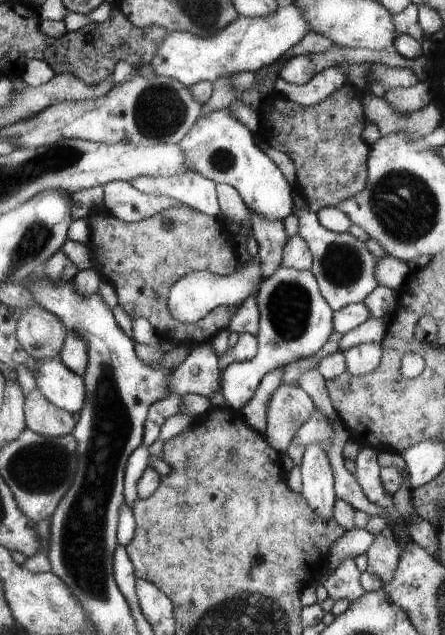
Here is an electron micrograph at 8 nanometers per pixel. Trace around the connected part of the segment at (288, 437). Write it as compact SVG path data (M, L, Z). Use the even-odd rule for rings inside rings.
M281 384L268 404L266 442L279 453L286 454L293 436L314 410L314 402L306 391L298 386Z

